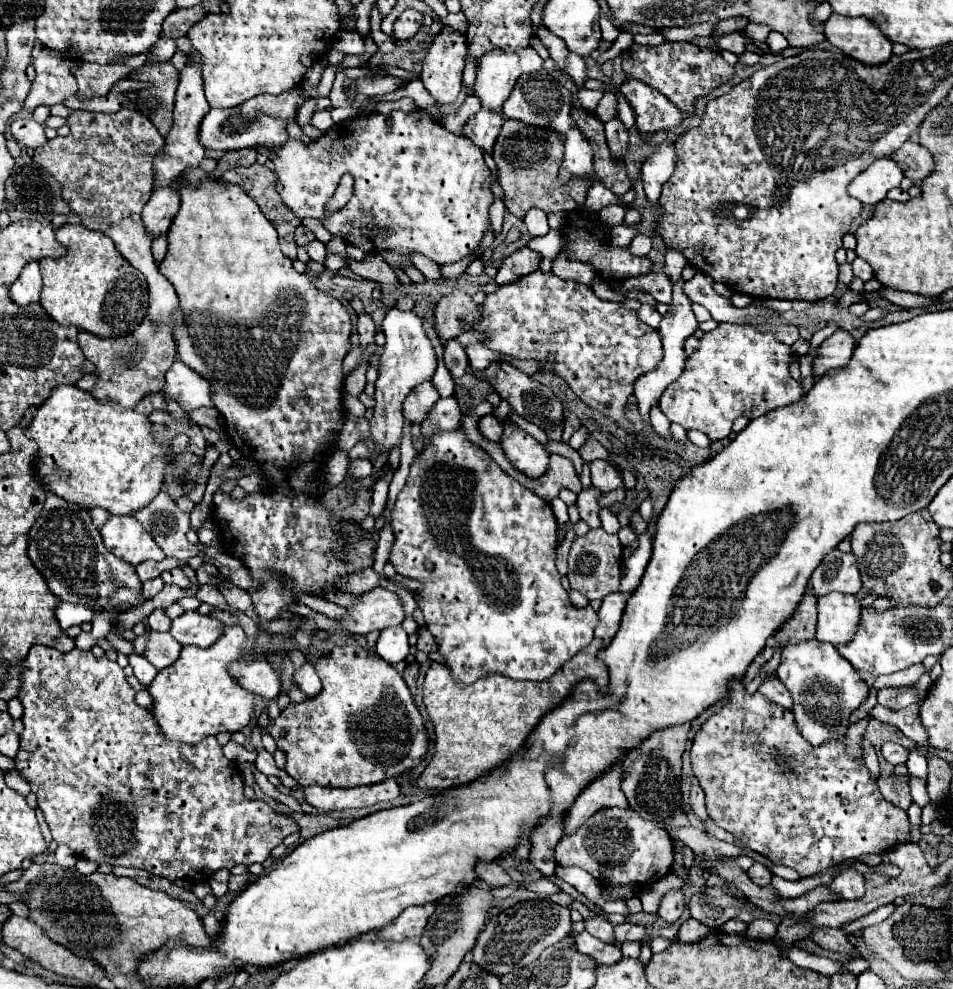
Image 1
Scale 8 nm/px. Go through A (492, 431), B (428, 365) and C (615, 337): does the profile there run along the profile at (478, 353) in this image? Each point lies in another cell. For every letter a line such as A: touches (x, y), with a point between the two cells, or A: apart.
A: apart
B: apart
C: touches (491, 348)

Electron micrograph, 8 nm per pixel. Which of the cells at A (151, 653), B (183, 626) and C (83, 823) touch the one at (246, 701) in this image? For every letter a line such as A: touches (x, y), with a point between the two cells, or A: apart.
A: touches (173, 661)
B: touches (208, 646)
C: touches (174, 740)

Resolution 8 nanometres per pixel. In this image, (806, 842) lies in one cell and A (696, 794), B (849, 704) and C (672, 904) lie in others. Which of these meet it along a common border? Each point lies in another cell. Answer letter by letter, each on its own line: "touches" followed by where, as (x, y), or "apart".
A: touches (704, 796)
B: touches (807, 740)
C: apart

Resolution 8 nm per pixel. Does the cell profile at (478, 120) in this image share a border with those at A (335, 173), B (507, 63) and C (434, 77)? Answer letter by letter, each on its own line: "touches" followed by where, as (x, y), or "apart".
A: touches (474, 144)
B: touches (492, 110)
C: apart

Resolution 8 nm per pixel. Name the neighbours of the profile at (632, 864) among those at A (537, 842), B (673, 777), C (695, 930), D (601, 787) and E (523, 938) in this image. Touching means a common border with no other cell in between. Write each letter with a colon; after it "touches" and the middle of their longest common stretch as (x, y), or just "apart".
A: touches (554, 852)
B: touches (647, 819)
C: apart
D: touches (591, 816)
E: apart

